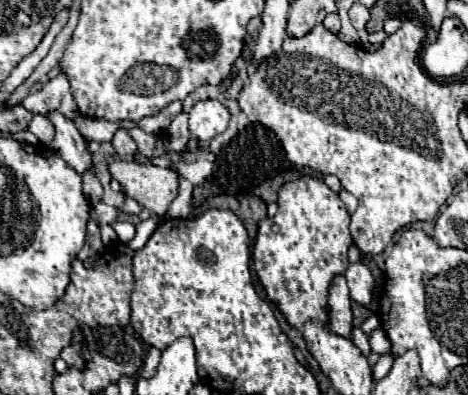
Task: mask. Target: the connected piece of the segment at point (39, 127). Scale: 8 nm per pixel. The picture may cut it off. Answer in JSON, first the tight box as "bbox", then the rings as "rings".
{"bbox":[28,115,54,145],"rings":[[[34,115],[28,127],[44,145],[48,145],[54,139],[54,127],[46,115]]]}

